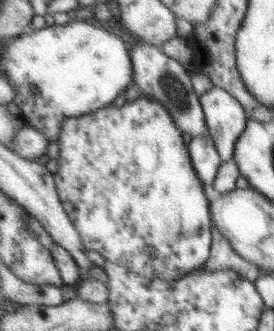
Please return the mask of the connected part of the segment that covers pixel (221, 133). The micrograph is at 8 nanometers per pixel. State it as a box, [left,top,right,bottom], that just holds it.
[202,87,249,162]

